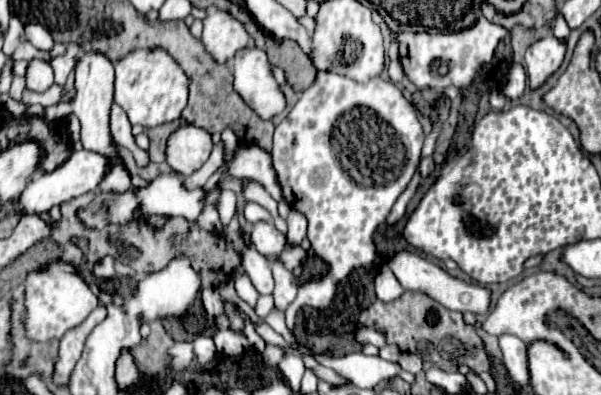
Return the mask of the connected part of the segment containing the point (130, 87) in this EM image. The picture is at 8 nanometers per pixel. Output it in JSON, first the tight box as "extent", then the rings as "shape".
{"extent":[114,49,188,127],"shape":[[[138,49],[118,61],[114,101],[126,111],[130,123],[138,123],[142,127],[176,121],[188,101],[188,77],[164,49]]]}

